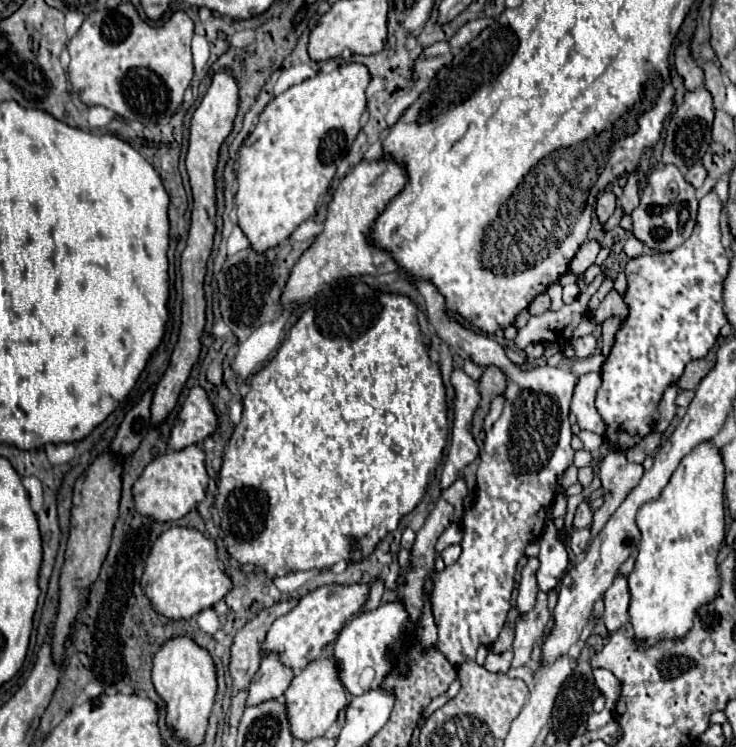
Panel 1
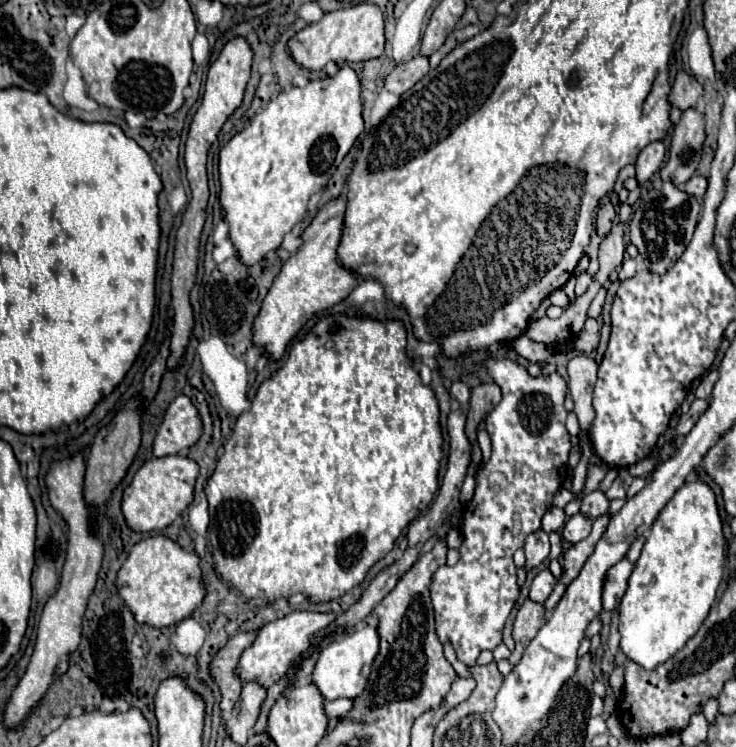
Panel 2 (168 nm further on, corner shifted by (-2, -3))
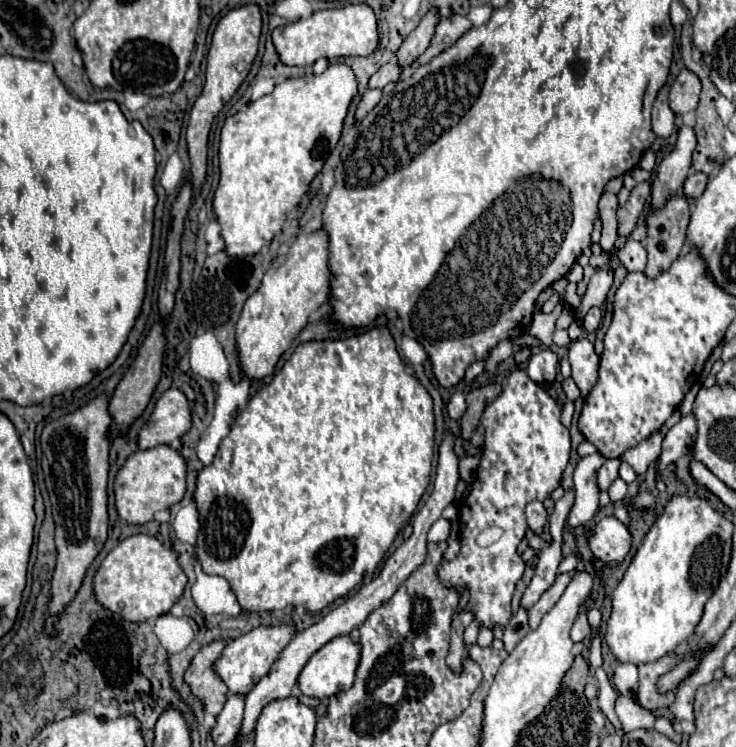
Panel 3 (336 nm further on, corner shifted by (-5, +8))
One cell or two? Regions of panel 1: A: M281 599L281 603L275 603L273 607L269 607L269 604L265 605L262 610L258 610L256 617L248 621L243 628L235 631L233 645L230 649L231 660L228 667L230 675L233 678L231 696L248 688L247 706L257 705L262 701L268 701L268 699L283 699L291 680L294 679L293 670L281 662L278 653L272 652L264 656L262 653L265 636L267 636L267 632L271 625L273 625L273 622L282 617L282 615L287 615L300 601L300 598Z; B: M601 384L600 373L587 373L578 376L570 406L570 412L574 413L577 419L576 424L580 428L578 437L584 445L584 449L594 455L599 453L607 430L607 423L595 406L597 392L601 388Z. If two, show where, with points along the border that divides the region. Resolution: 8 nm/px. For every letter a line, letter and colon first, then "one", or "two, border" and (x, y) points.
A: two, border (263, 656), (257, 670), (250, 679), (248, 688)
B: two, border (580, 429), (590, 430), (603, 438)

